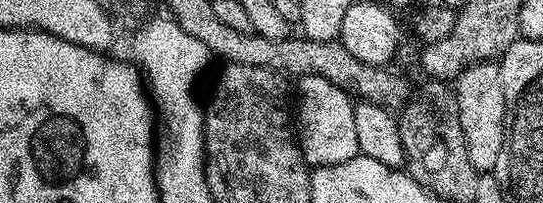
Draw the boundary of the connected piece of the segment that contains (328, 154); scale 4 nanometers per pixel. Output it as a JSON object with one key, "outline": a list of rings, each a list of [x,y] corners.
{"outline":[[[304,76],[297,79],[296,85],[298,85],[296,134],[300,139],[300,149],[306,157],[307,166],[313,168],[344,164],[358,157],[355,99],[340,88],[336,88],[332,80],[324,80],[324,76]]]}

